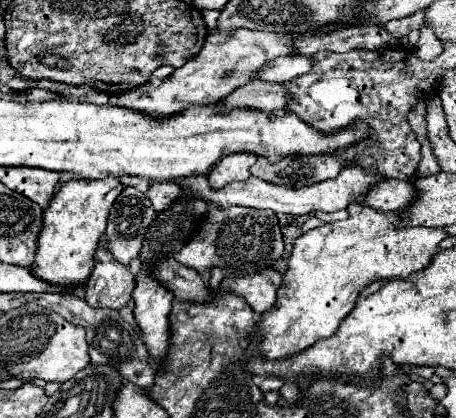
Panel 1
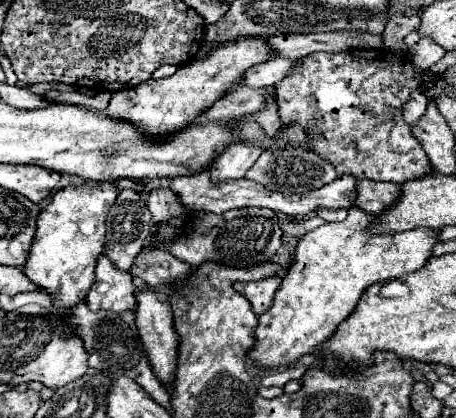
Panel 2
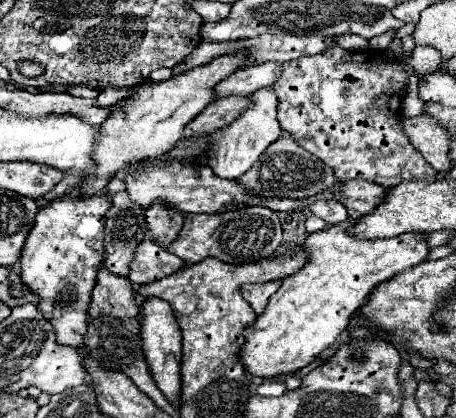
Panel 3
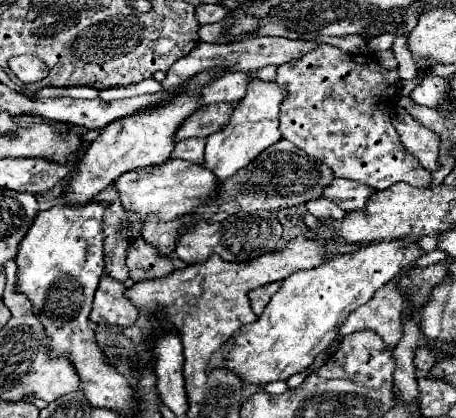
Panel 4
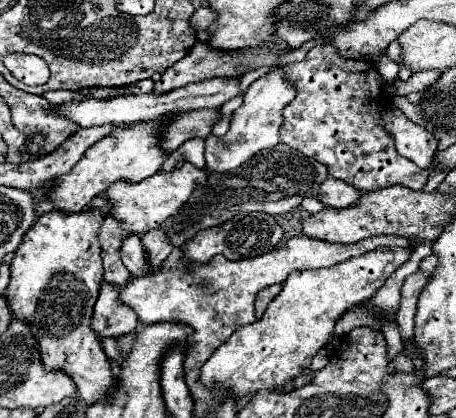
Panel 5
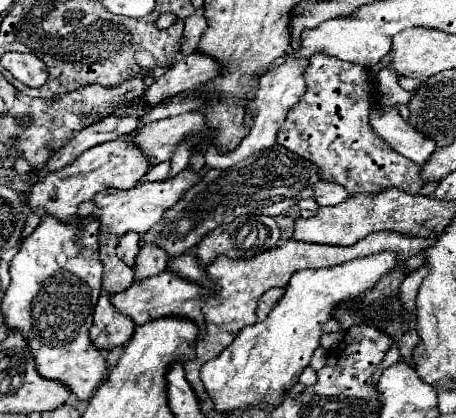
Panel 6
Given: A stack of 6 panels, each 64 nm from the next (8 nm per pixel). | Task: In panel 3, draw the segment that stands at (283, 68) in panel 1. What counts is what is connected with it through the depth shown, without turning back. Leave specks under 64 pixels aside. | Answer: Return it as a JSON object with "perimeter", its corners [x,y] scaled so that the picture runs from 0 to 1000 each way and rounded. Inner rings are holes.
{"perimeter":[[[570,153],[553,163],[526,163],[469,206],[469,234],[491,230],[544,230],[566,211],[592,211],[614,187],[614,153]]]}

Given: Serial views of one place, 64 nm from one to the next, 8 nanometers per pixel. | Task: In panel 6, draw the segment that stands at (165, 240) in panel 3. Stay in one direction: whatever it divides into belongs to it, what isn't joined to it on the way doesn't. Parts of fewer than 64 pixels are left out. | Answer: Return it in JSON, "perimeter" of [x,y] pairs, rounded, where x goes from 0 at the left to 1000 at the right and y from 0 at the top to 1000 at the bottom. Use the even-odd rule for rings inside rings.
{"perimeter":[[[320,584],[307,608],[298,612],[298,632],[294,632],[294,665],[311,670],[311,665],[329,665],[342,656],[355,656],[364,646],[368,632],[368,612],[360,598]]]}

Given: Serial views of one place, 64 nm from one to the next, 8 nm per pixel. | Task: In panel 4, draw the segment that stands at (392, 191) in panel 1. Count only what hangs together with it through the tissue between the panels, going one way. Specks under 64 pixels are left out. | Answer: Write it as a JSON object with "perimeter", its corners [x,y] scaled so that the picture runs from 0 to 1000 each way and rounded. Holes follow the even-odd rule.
{"perimeter":[[[732,426],[706,459],[711,474],[728,478],[759,507],[794,502],[811,464],[820,464],[820,455],[811,455],[807,445],[776,431],[750,431],[750,426]]]}

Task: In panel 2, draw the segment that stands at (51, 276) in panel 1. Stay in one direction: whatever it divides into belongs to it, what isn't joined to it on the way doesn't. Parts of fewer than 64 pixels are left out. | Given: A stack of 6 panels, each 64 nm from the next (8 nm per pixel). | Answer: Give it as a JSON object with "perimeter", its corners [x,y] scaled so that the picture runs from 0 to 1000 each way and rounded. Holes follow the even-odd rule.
{"perimeter":[[[184,435],[171,450],[149,445],[118,464],[118,474],[79,526],[79,555],[70,593],[61,603],[61,622],[53,632],[53,656],[92,699],[114,708],[118,732],[110,751],[118,751],[127,766],[136,766],[140,751],[154,751],[167,727],[184,722],[197,684],[206,679],[211,622],[228,593],[228,526],[254,469],[259,450],[250,445],[250,435]]]}

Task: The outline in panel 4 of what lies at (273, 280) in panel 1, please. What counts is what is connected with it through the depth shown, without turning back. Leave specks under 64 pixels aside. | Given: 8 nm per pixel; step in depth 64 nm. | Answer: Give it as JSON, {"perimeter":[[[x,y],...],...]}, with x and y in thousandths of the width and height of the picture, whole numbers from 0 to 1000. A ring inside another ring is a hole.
{"perimeter":[[[596,675],[588,684],[570,684],[570,689],[548,699],[548,727],[553,727],[561,756],[575,751],[575,737],[592,722],[592,713],[610,699],[610,689],[614,689],[614,675]]]}

